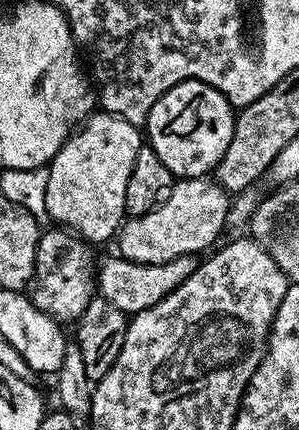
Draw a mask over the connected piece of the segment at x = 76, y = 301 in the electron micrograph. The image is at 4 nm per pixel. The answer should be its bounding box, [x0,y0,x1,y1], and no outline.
[29,227,97,327]

